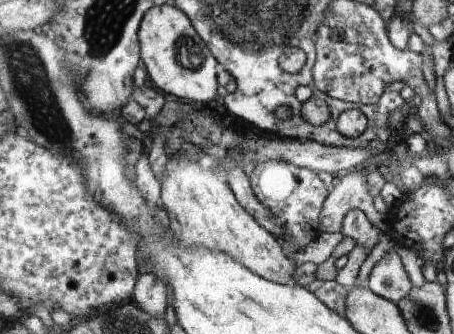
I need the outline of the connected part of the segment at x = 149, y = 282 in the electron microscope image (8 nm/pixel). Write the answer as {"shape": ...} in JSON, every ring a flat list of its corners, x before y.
{"shape":[[149,271,139,275,133,301,153,317,162,318,168,310,168,294,167,284]]}

